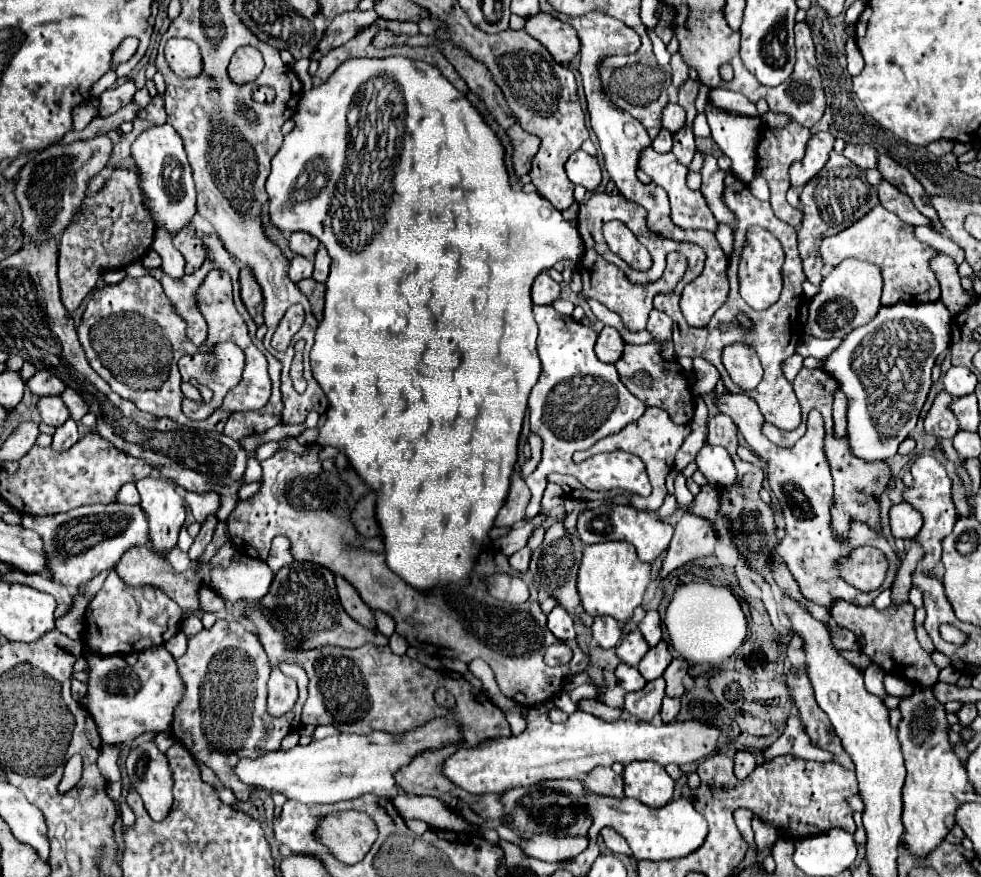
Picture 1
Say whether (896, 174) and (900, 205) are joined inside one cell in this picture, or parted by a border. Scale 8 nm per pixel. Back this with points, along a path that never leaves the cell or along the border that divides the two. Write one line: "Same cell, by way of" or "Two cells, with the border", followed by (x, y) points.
Two cells, with the border (883, 179), (897, 187), (899, 191), (906, 193), (906, 196), (913, 200), (915, 207), (923, 215), (931, 218), (932, 226)

